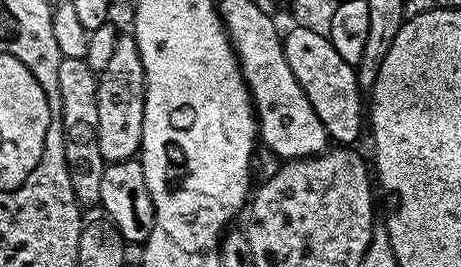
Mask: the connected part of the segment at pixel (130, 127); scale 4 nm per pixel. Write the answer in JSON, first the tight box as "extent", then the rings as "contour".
{"extent":[97,32,145,163],"contour":[[[132,32],[120,34],[115,52],[107,67],[97,78],[97,102],[99,103],[99,151],[106,163],[132,161],[141,152],[143,139],[143,107],[145,106],[145,72],[143,59],[139,59],[139,47]]]}

